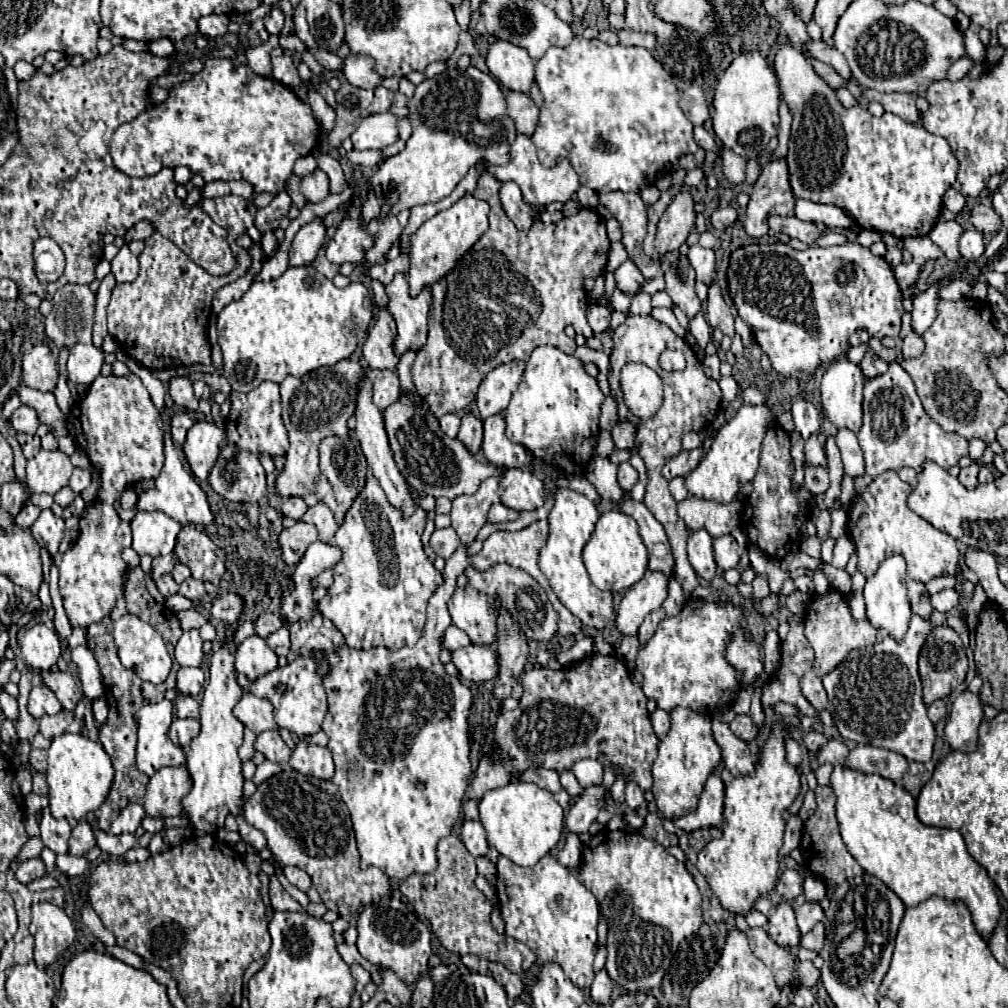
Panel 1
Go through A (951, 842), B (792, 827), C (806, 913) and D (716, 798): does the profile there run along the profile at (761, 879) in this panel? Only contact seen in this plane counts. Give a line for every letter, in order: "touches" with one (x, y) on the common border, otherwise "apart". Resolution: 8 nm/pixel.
A: apart
B: touches (782, 840)
C: apart
D: touches (723, 808)

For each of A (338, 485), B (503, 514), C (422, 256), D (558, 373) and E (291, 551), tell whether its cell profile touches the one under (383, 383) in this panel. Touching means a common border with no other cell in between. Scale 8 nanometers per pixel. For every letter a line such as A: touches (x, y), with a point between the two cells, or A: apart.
A: apart
B: apart
C: apart
D: apart
E: apart

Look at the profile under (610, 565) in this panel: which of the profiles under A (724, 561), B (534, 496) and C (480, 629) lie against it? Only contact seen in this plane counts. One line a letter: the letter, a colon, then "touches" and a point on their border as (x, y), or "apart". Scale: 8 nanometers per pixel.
A: apart
B: apart
C: apart

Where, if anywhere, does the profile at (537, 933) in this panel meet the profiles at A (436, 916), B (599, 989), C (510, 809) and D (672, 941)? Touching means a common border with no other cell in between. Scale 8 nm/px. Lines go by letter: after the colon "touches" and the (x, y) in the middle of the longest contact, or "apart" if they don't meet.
A: touches (524, 944)
B: touches (593, 980)
C: touches (524, 866)
D: touches (588, 890)

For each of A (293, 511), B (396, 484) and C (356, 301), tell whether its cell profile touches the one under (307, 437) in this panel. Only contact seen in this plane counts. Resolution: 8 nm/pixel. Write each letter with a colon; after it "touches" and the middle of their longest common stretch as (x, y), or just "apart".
A: touches (295, 496)
B: touches (357, 392)
C: touches (314, 369)

